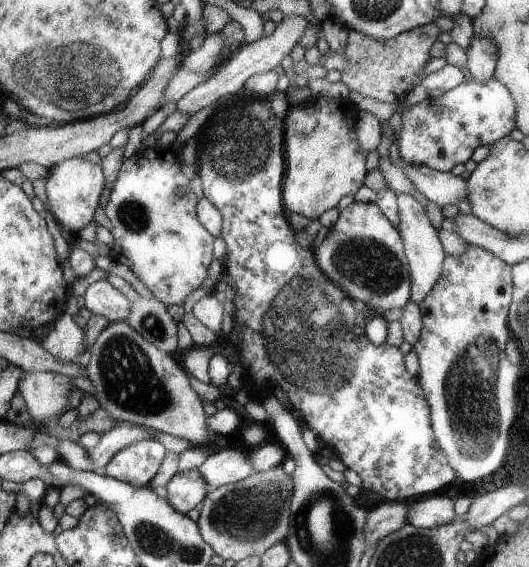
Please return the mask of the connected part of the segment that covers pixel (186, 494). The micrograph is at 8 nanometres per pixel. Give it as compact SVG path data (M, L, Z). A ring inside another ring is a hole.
M197 468L175 474L165 488L167 501L182 514L197 507L210 491L210 486Z

